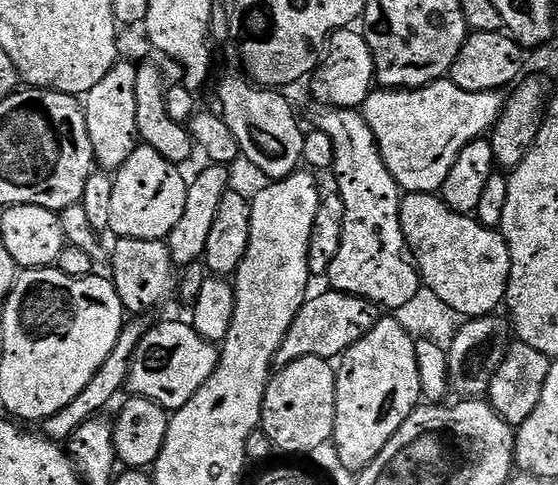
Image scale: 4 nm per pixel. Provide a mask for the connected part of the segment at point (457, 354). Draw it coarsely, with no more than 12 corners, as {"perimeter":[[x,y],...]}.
{"perimeter":[[510,318],[467,319],[447,347],[451,391],[486,396]]}

